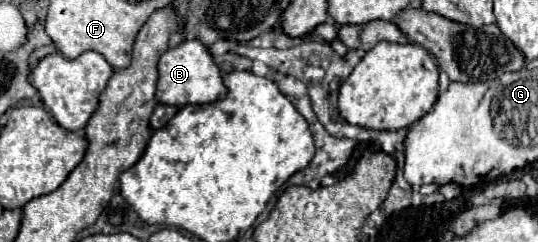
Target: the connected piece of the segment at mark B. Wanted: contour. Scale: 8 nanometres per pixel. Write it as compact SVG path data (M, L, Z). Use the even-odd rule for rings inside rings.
M183 40L179 46L169 48L161 58L159 58L159 80L157 80L157 92L155 100L159 104L167 106L187 106L187 104L211 104L221 100L227 94L227 88L223 86L223 78L219 68L215 66L209 50L199 44L199 40Z

